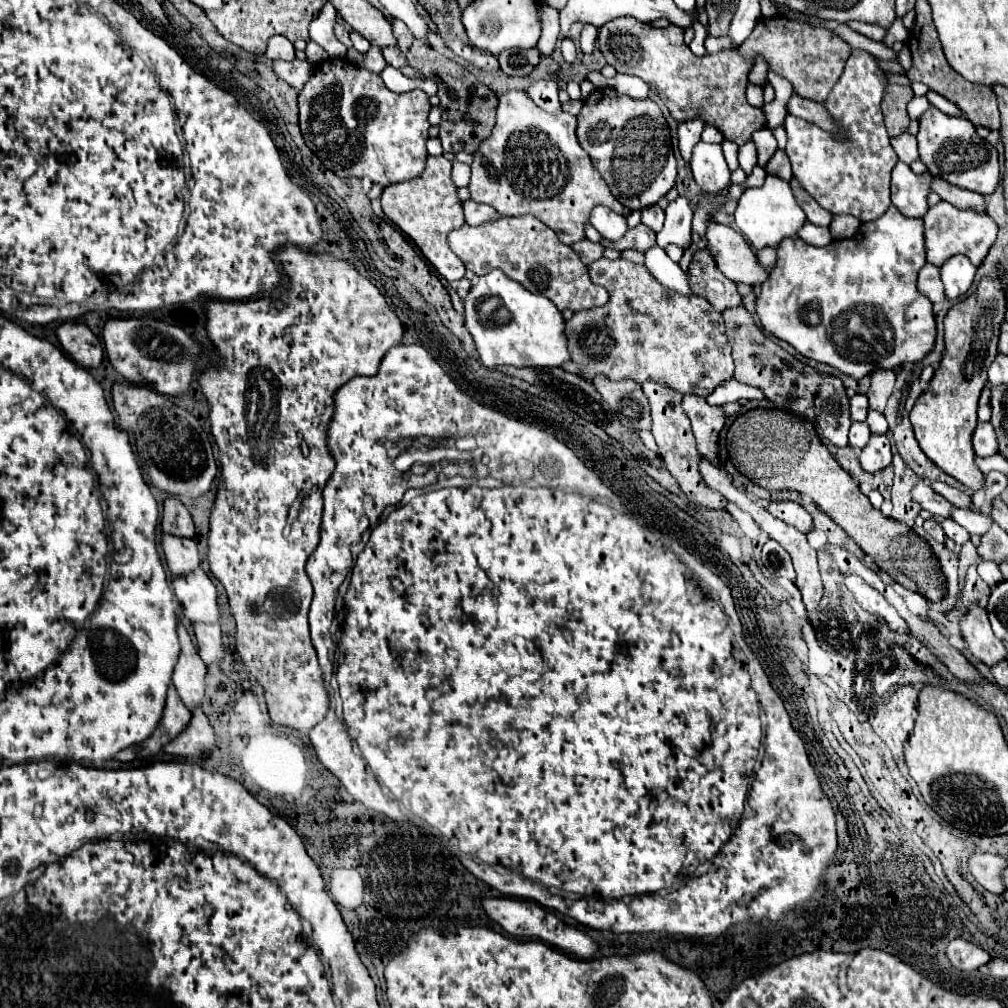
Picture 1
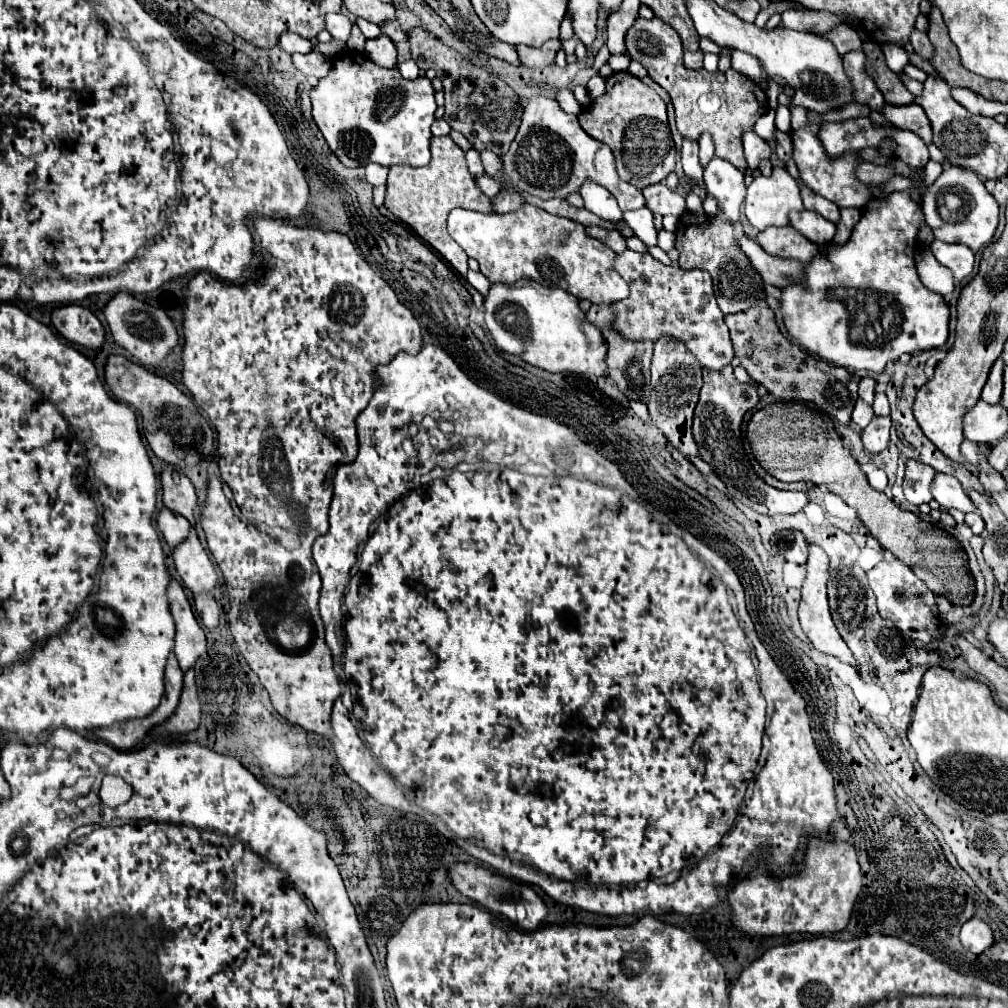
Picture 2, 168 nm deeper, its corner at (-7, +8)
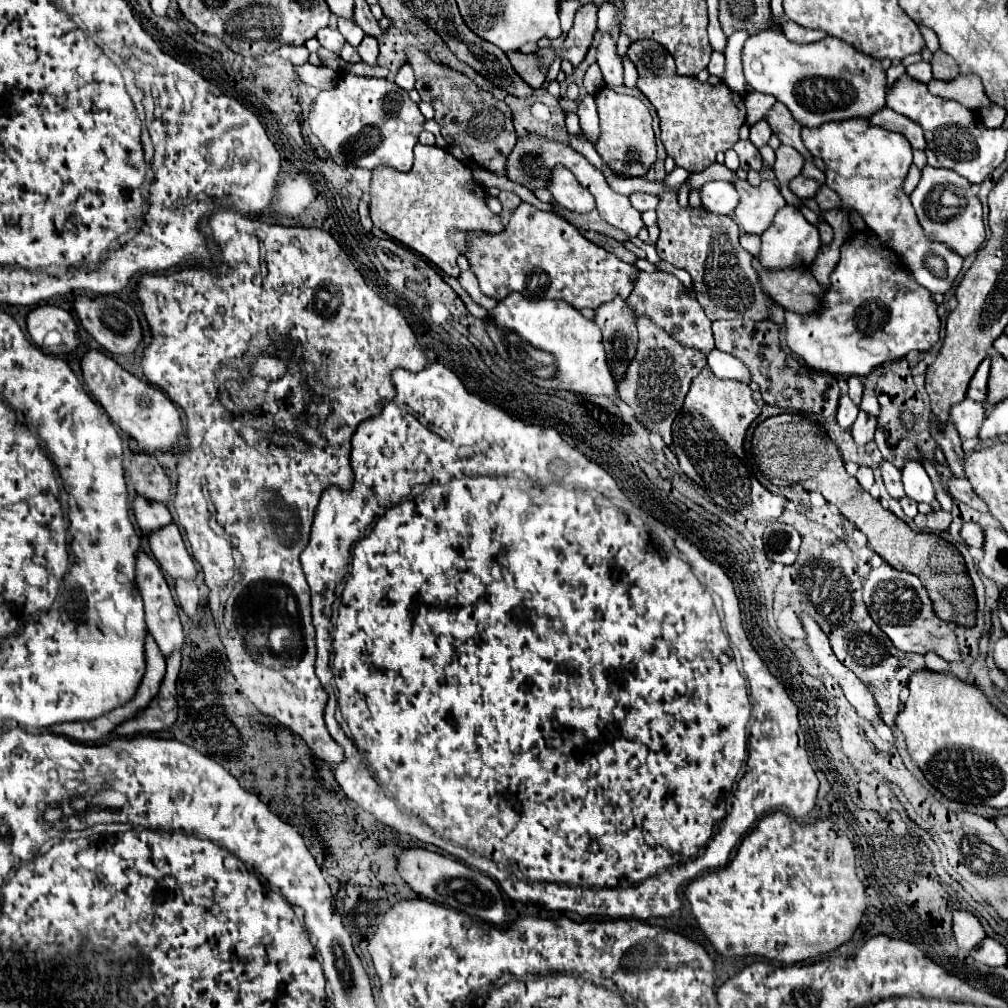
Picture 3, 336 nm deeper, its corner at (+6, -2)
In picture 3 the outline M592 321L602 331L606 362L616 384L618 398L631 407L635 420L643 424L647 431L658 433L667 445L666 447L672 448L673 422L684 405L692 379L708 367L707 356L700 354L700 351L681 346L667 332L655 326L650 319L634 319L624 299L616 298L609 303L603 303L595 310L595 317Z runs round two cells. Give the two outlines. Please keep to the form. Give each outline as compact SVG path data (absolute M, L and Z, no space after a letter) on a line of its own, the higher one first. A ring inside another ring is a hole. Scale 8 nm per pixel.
M616 298L595 310L592 320L602 331L606 362L616 386L626 379L639 343L638 327L626 300Z
M648 318L636 320L639 343L635 359L624 381L616 386L618 398L631 407L634 419L647 431L655 432L672 448L672 425L680 413L693 378L707 366L707 356L700 351L685 348L674 338L660 330Z

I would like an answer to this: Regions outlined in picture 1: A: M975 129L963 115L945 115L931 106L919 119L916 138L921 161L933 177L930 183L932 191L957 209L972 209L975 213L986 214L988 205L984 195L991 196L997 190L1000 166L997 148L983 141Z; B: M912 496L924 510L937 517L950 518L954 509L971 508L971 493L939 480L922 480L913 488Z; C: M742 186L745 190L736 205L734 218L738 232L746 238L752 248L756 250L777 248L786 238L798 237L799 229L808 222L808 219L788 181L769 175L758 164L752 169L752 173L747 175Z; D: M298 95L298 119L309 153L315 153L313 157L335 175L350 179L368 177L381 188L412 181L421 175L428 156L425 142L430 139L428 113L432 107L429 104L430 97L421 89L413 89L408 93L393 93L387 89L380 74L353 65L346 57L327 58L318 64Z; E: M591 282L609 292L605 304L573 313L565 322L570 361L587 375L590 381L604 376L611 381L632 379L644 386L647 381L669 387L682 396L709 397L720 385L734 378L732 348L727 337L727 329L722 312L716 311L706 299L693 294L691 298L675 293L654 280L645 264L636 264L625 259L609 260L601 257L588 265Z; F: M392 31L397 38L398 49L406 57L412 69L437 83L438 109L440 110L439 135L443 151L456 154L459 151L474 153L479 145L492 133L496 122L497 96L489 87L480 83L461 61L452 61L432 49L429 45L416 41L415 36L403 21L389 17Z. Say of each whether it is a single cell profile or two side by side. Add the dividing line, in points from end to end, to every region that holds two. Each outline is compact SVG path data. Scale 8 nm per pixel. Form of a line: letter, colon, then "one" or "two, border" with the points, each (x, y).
A: two, border (933, 178), (939, 176), (950, 184), (979, 192), (983, 195)
B: two, border (928, 481), (927, 483), (936, 492), (958, 507)
C: two, border (767, 173), (760, 186), (747, 187), (745, 189)
D: one
E: one
F: one

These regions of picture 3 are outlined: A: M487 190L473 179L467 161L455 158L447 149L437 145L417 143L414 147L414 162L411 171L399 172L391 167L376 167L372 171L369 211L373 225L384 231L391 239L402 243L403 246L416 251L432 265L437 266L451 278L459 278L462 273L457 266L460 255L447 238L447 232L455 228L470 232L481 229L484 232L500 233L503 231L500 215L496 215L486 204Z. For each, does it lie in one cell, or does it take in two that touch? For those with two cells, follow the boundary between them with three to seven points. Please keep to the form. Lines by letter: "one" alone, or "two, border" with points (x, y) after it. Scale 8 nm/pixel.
A: one

